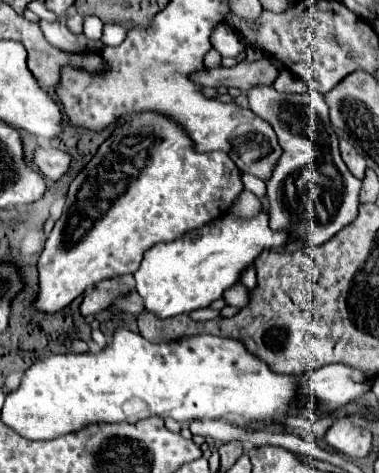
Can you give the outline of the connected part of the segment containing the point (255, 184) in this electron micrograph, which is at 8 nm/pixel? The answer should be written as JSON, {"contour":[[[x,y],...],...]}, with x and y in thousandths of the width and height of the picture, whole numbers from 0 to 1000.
{"contour":[[[641,366],[636,381],[646,400],[665,404],[665,408],[675,408],[675,412],[691,421],[691,429],[702,429],[702,421],[697,421],[697,404],[702,404],[702,395],[697,395],[691,378],[681,378],[681,374],[670,374],[670,370],[657,366]]]}

